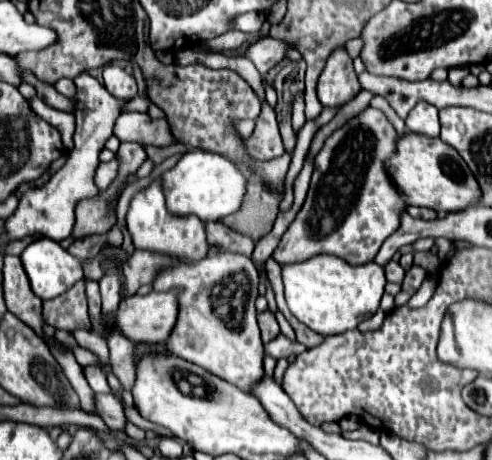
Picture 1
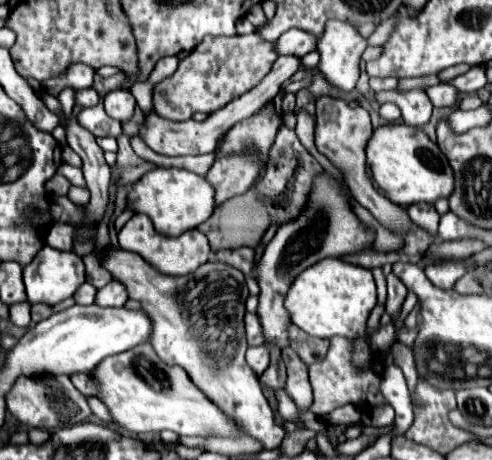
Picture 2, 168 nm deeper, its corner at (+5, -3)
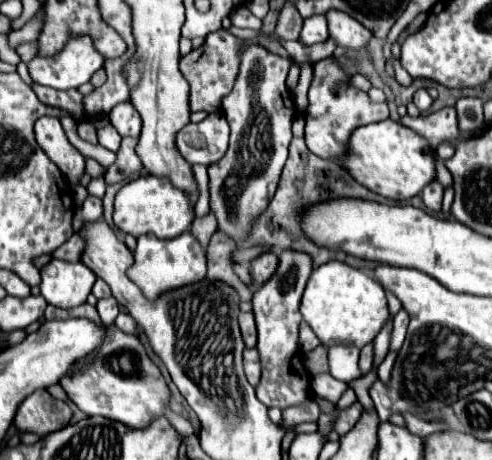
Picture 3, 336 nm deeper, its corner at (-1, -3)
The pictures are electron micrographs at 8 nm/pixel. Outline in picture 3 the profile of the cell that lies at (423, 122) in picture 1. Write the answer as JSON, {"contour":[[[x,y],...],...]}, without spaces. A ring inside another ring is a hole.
{"contour":[[[419,88],[419,90],[413,94],[413,102],[415,102],[415,106],[417,106],[421,112],[425,112],[425,110],[431,106],[433,98],[427,94],[425,88]]]}

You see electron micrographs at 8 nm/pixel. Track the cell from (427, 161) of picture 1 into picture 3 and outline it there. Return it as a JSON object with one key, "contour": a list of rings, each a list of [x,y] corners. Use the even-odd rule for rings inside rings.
{"contour":[[[389,118],[359,126],[351,134],[351,152],[347,152],[343,160],[337,160],[337,164],[371,192],[389,200],[409,200],[435,178],[435,156],[425,138]]]}

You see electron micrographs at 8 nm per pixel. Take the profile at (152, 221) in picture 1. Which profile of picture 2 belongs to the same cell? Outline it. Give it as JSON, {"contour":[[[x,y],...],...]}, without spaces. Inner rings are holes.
{"contour":[[[135,214],[121,230],[119,230],[119,246],[123,250],[129,250],[129,252],[135,252],[139,254],[141,258],[145,258],[153,268],[157,268],[159,272],[163,274],[169,274],[169,276],[185,276],[193,270],[197,270],[201,264],[209,262],[211,260],[211,246],[209,246],[209,240],[199,232],[199,230],[189,230],[187,234],[181,234],[181,236],[165,236],[165,234],[159,234],[149,216],[147,214]]]}

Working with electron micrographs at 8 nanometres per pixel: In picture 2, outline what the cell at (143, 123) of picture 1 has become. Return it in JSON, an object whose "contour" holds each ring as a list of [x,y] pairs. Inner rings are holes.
{"contour":[[[279,56],[273,62],[273,68],[269,70],[269,74],[249,92],[245,92],[243,96],[239,96],[237,100],[229,102],[225,108],[209,114],[207,120],[197,122],[197,120],[185,120],[185,122],[173,122],[173,120],[165,120],[161,116],[157,116],[155,112],[151,112],[149,116],[145,116],[145,120],[139,124],[139,136],[141,140],[157,154],[165,154],[165,156],[185,156],[185,154],[207,154],[213,152],[217,146],[217,140],[221,134],[225,134],[233,124],[249,118],[251,114],[255,114],[259,108],[263,108],[269,100],[273,100],[281,88],[281,84],[285,80],[289,80],[297,68],[299,68],[301,60],[295,56]]]}

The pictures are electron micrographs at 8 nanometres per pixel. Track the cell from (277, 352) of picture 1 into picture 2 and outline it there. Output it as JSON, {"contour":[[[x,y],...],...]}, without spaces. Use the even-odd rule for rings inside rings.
{"contour":[[[267,346],[249,348],[247,350],[247,362],[253,368],[253,372],[257,372],[257,376],[261,376],[269,366],[269,348]]]}

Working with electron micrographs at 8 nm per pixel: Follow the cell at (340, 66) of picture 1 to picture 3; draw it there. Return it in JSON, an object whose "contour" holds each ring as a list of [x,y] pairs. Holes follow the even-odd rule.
{"contour":[[[331,10],[325,16],[329,22],[329,36],[335,38],[339,46],[347,46],[349,50],[359,50],[369,44],[371,32],[367,32],[367,28],[363,28],[363,24],[359,24],[355,18],[339,10]]]}

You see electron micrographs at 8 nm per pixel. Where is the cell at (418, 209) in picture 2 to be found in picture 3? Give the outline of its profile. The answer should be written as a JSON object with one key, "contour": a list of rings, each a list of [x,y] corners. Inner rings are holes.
{"contour":[[[435,178],[431,184],[427,184],[427,188],[423,188],[423,202],[427,208],[439,212],[441,210],[441,198],[443,198],[443,186],[439,184],[439,180]]]}

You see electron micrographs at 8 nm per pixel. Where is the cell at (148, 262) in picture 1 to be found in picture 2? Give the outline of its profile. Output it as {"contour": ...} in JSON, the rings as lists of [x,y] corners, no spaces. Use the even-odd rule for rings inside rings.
{"contour":[[[111,280],[107,286],[103,286],[97,292],[95,304],[97,306],[123,306],[127,302],[127,298],[129,296],[125,292],[125,286],[119,280]]]}

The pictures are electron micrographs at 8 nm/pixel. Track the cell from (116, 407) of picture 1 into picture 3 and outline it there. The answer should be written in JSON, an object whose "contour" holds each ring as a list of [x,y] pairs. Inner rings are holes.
{"contour":[[[35,390],[23,400],[15,414],[15,428],[19,432],[33,432],[39,436],[65,428],[71,422],[71,404],[53,400],[47,390]]]}

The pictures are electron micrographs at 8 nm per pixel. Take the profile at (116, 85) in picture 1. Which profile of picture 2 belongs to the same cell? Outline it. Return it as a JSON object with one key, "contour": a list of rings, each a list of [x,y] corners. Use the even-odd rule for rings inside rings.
{"contour":[[[115,88],[111,92],[107,92],[107,96],[103,98],[103,104],[105,104],[105,112],[119,120],[119,122],[125,122],[133,116],[133,108],[135,108],[135,98],[129,90],[121,90],[121,88]]]}

